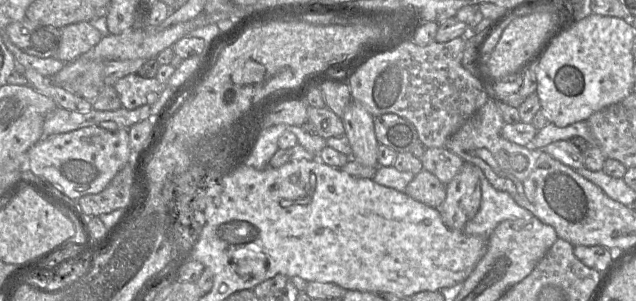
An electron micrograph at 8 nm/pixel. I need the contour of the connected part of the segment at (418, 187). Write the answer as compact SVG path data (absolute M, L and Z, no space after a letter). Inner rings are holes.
M421 171L404 191L409 197L433 208L439 208L446 199L446 185L428 171Z

